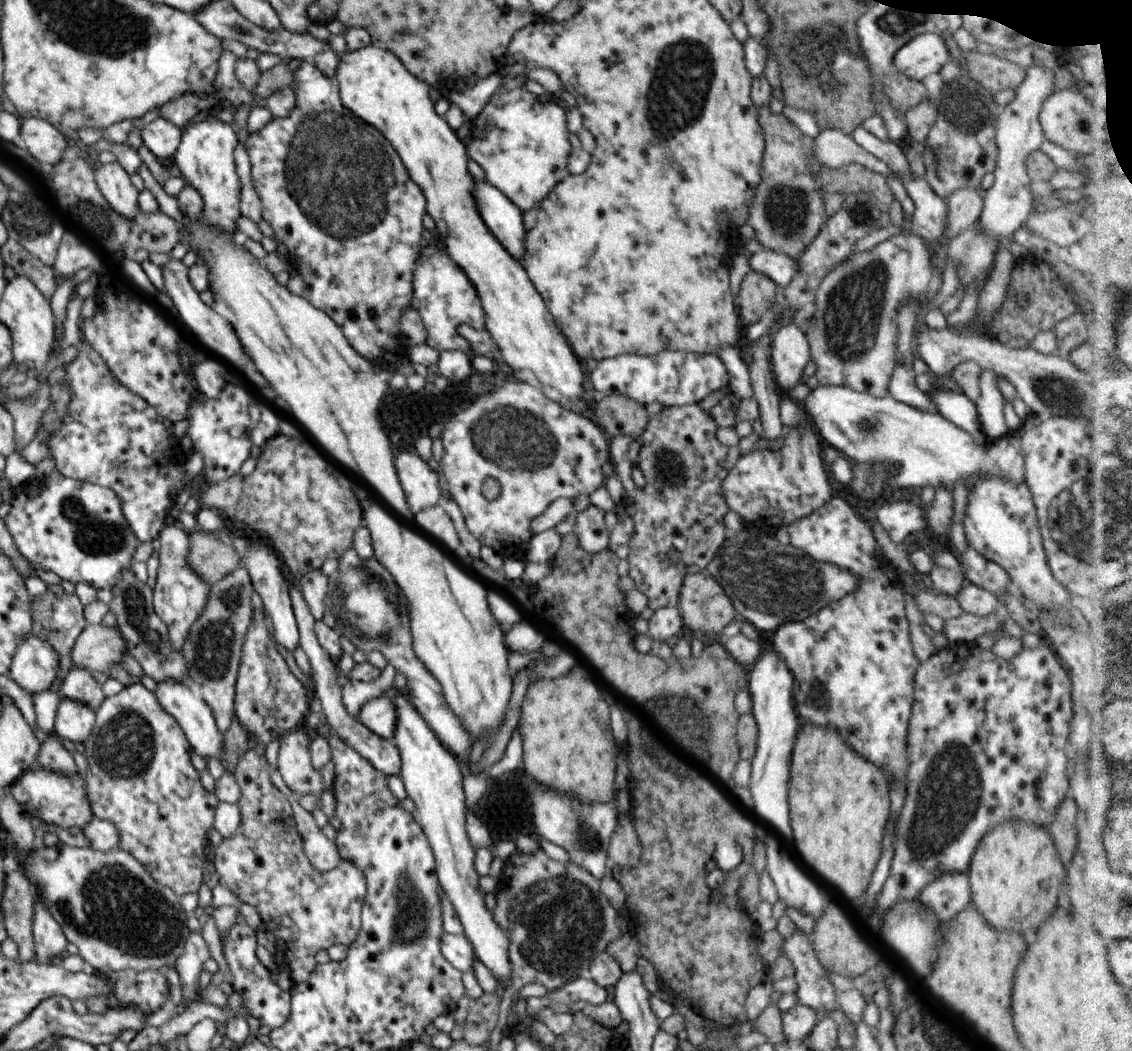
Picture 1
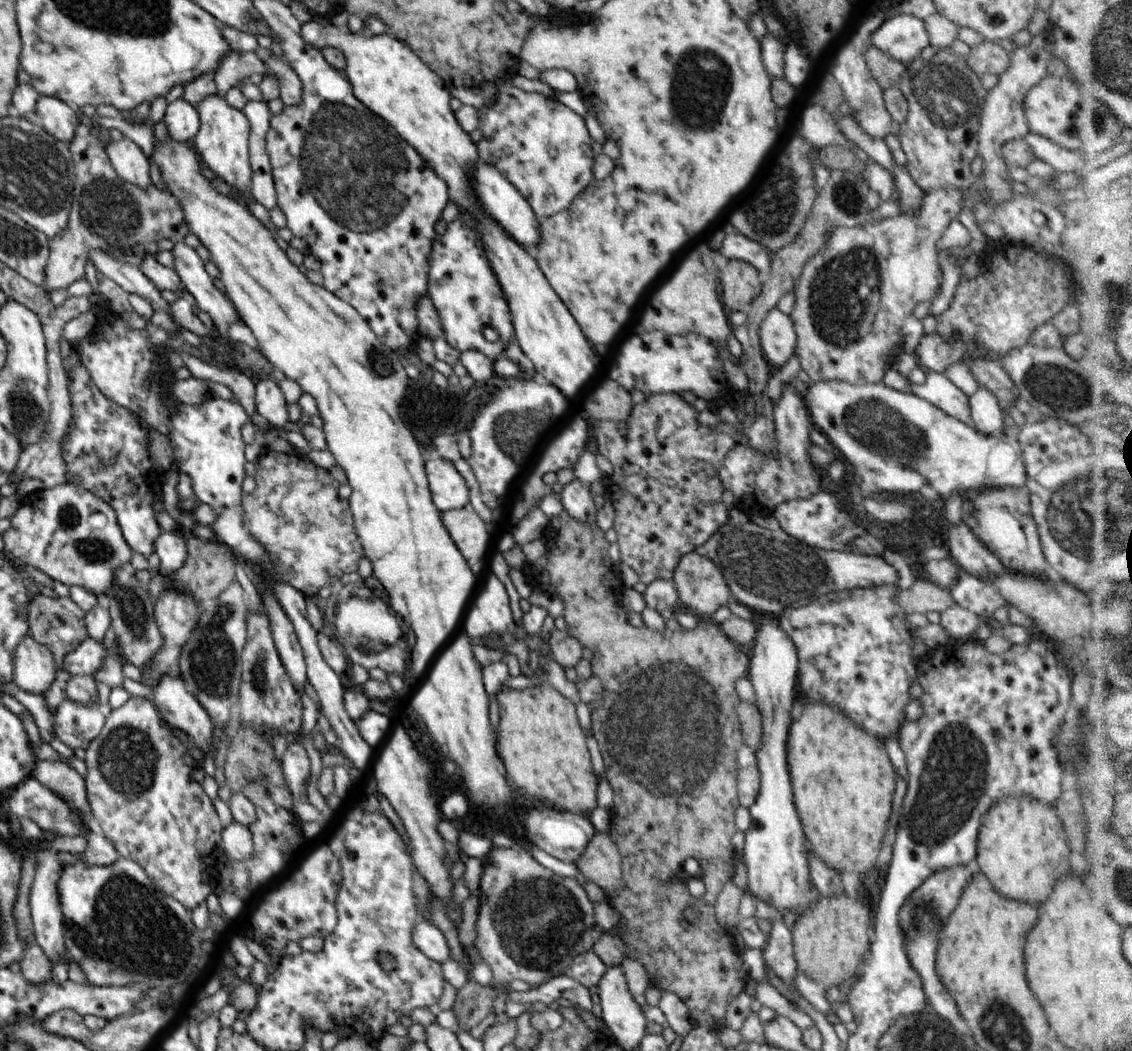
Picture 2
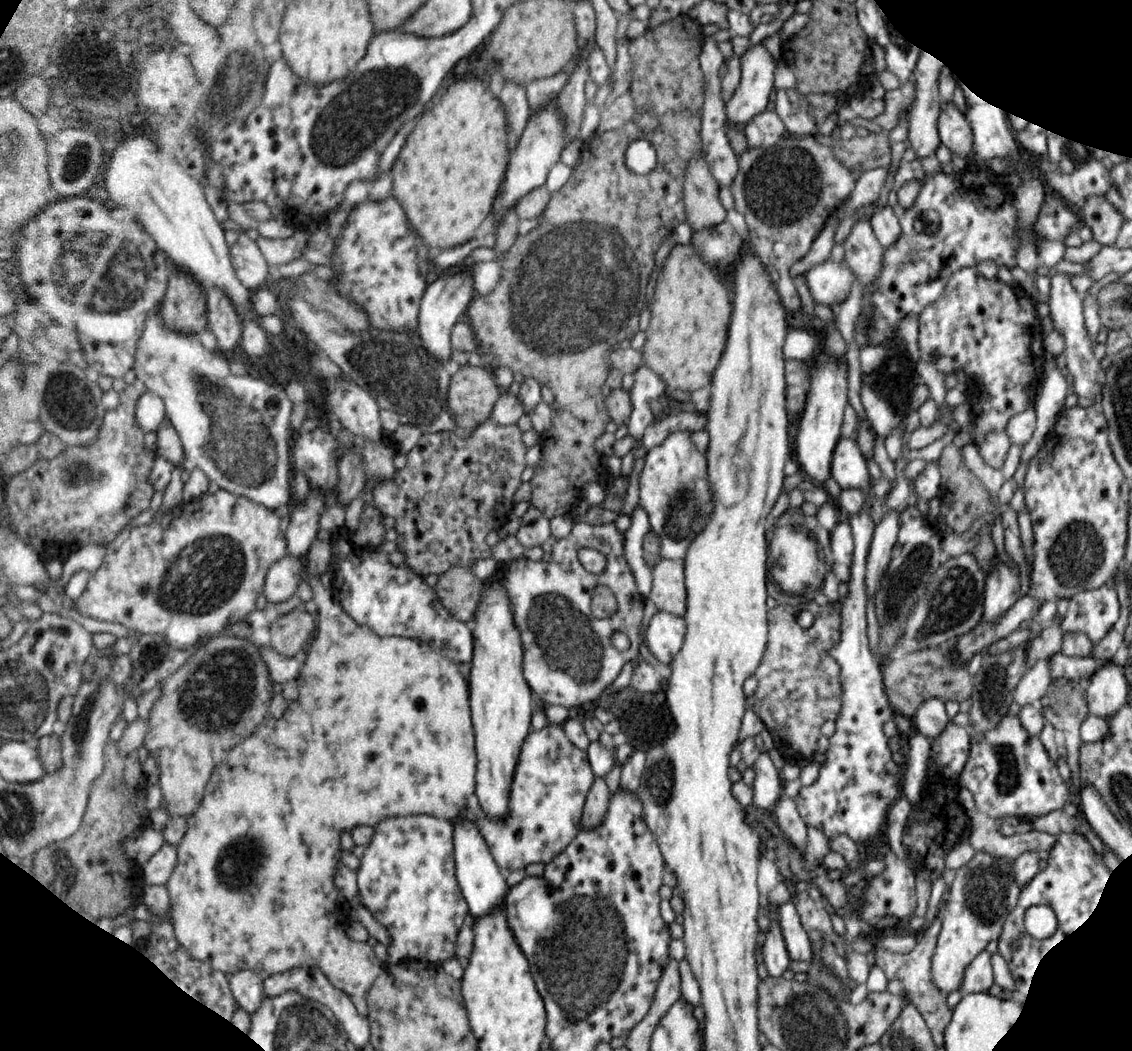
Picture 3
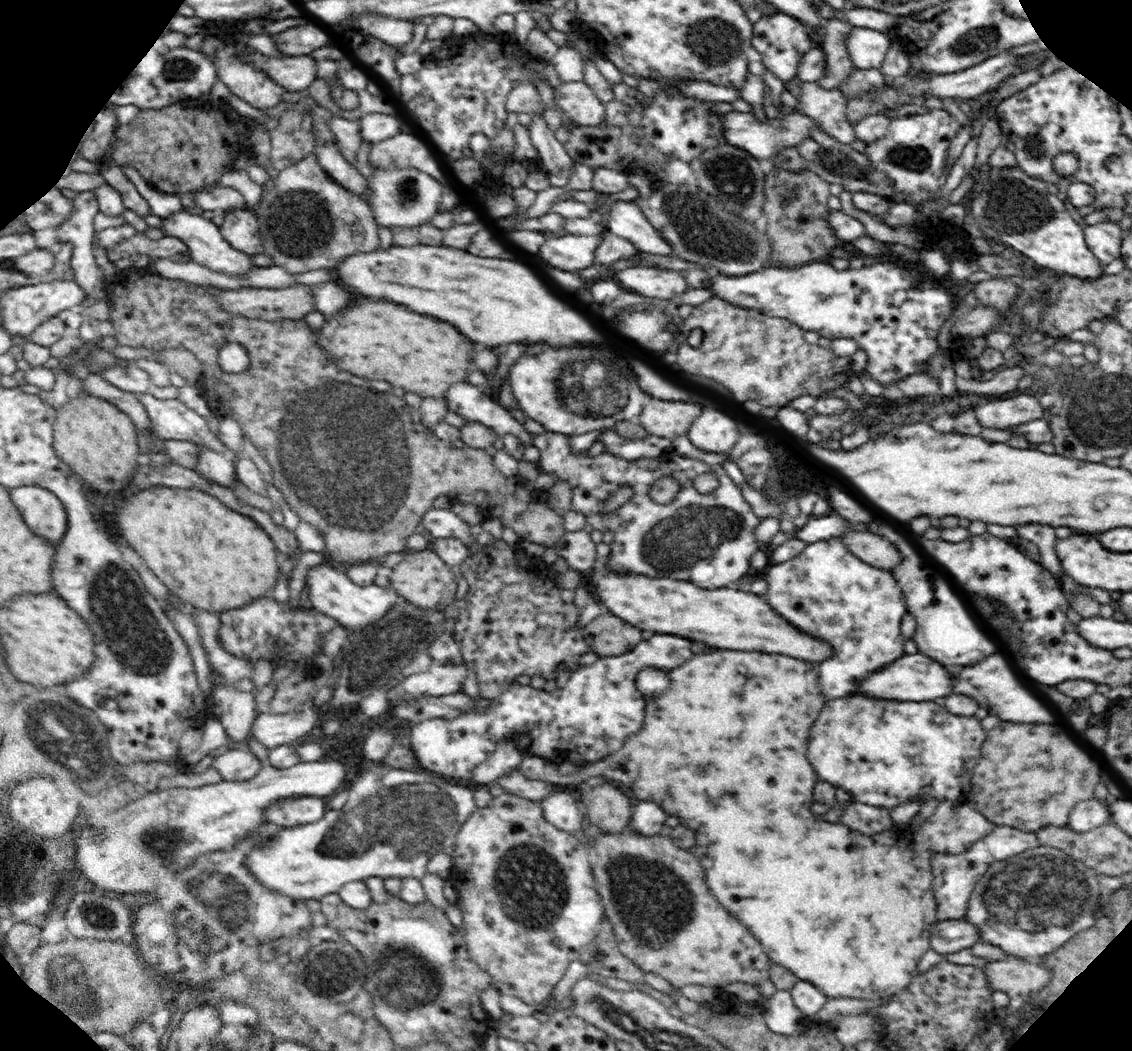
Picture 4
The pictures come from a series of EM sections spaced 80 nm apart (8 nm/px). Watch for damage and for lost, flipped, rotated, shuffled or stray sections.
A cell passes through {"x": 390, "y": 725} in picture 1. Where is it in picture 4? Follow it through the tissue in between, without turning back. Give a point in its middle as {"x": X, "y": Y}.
{"x": 573, "y": 253}

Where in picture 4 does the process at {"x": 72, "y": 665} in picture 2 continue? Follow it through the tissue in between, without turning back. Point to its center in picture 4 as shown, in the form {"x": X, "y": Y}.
{"x": 837, "y": 64}

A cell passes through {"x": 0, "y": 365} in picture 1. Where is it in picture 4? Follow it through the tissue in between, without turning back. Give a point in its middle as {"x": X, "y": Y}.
{"x": 1103, "y": 239}

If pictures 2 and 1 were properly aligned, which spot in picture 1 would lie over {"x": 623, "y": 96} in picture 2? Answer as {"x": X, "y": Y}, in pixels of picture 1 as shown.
{"x": 605, "y": 91}

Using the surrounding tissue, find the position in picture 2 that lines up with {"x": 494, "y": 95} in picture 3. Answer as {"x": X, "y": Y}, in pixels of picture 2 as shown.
{"x": 837, "y": 862}

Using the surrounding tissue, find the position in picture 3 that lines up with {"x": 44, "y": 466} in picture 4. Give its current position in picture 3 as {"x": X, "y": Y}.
{"x": 493, "y": 3}

